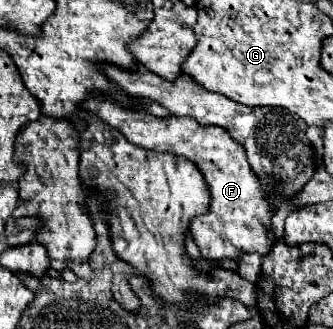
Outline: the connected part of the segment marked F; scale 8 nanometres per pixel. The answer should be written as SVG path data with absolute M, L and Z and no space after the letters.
M89 98L81 104L81 110L101 118L109 126L117 128L131 144L153 150L179 154L191 160L203 174L211 204L209 210L189 222L189 234L201 250L201 256L207 260L235 258L239 252L259 252L265 254L271 250L275 236L271 228L271 208L265 200L265 192L259 186L255 172L249 168L245 148L237 144L223 128L219 126L201 126L189 116L167 116L157 118L145 110L131 110L121 104Z

